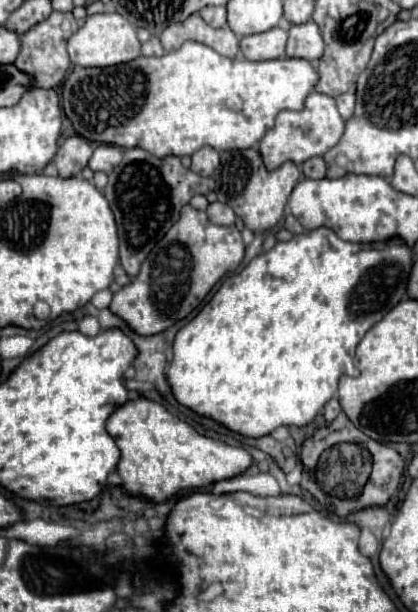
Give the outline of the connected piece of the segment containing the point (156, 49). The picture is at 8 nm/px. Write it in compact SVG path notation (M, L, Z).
M153 36L151 40L147 40L147 42L141 46L141 54L143 54L143 56L163 56L165 50L163 50L159 38Z

